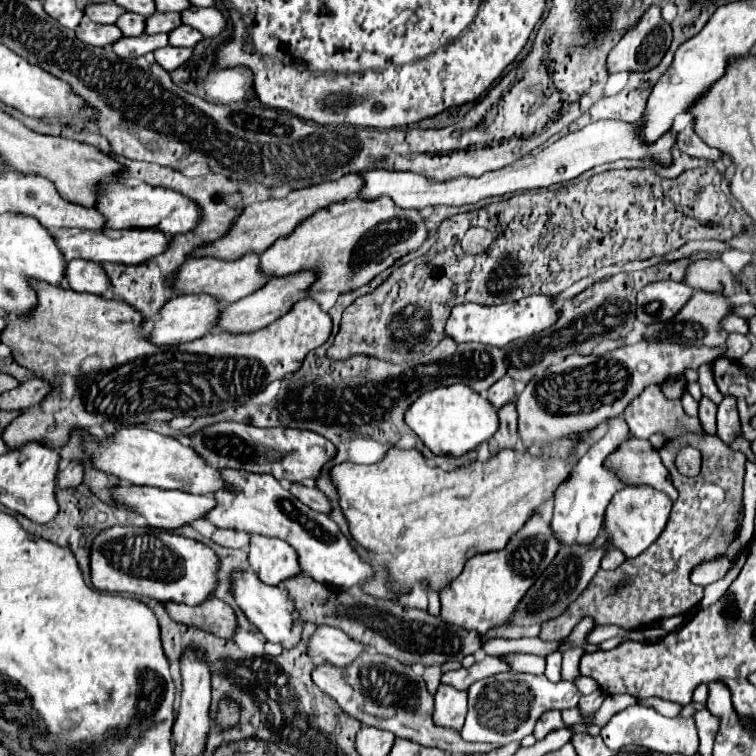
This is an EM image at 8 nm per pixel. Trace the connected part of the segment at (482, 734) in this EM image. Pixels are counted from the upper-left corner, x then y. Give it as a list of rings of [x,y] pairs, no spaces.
[[[497,673],[485,679],[475,681],[469,689],[469,713],[467,721],[461,729],[461,737],[465,741],[481,741],[481,743],[495,743],[507,745],[513,741],[521,741],[523,737],[531,735],[535,729],[537,719],[549,709],[569,709],[575,707],[581,693],[571,681],[551,683],[545,675],[531,675],[531,673]]]

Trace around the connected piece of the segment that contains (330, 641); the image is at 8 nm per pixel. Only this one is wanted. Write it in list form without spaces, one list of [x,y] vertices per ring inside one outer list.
[[[319,627],[309,643],[309,655],[315,661],[329,661],[337,667],[347,667],[357,655],[369,651],[363,643],[351,639],[335,627]]]

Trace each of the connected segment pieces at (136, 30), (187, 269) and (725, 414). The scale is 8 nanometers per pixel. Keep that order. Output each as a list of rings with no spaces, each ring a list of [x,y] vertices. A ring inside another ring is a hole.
[[[127,11],[123,17],[119,17],[117,27],[123,31],[125,37],[139,37],[145,31],[145,17]]]
[[[247,253],[235,261],[223,261],[217,257],[191,257],[187,259],[179,273],[175,275],[177,293],[207,293],[213,295],[219,303],[227,305],[241,297],[255,293],[259,287],[267,285],[271,277],[261,271],[261,261],[257,253]]]
[[[725,397],[717,411],[717,437],[731,445],[741,435],[741,421],[737,413],[735,397]]]

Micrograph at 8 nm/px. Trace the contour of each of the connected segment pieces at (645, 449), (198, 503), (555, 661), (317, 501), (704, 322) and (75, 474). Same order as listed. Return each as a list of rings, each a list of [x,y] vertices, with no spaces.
[[[631,437],[615,451],[615,455],[609,455],[607,465],[613,467],[625,483],[651,485],[653,489],[659,489],[669,495],[671,501],[678,499],[679,493],[671,483],[669,471],[661,463],[659,451],[655,451],[649,441]]]
[[[115,487],[111,489],[113,501],[125,503],[127,507],[139,511],[151,527],[165,529],[165,531],[175,531],[183,525],[193,523],[195,519],[203,519],[211,509],[217,507],[213,495],[187,495],[185,491],[163,491],[155,487]]]
[[[559,651],[547,657],[545,675],[547,675],[551,681],[559,681],[559,679],[561,679],[561,653],[559,653]]]
[[[291,485],[289,489],[299,501],[303,501],[307,507],[315,509],[315,511],[321,511],[325,515],[331,513],[331,503],[329,499],[315,487],[307,487],[307,485]]]
[[[697,291],[687,307],[679,311],[671,321],[667,323],[655,323],[647,327],[647,341],[669,341],[669,343],[679,343],[685,347],[691,345],[707,345],[707,347],[717,347],[721,345],[721,331],[723,331],[723,345],[729,337],[729,333],[721,327],[721,321],[733,311],[733,301],[725,295],[715,295],[709,291]]]
[[[71,461],[59,475],[57,475],[57,485],[59,487],[77,487],[83,481],[83,471],[85,465],[83,461]]]

